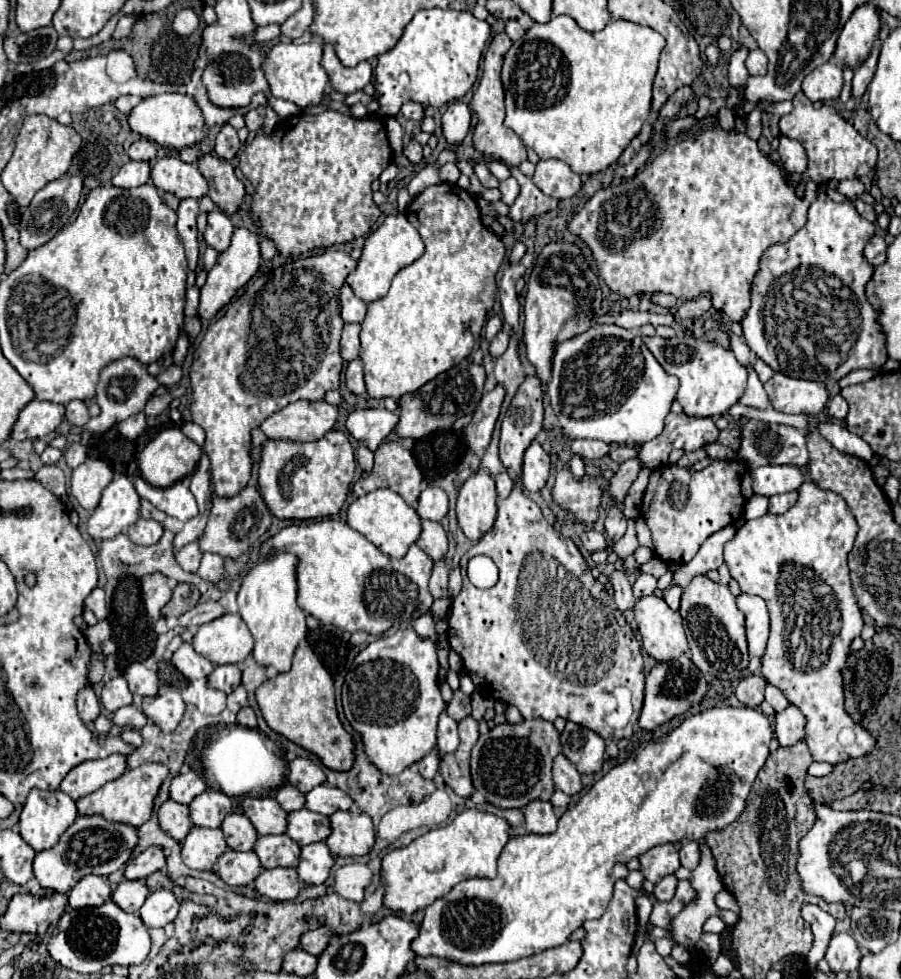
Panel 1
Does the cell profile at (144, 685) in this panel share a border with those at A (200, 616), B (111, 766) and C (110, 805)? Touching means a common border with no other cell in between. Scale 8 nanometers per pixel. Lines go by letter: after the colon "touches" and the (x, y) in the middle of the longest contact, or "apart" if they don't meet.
A: apart
B: apart
C: apart

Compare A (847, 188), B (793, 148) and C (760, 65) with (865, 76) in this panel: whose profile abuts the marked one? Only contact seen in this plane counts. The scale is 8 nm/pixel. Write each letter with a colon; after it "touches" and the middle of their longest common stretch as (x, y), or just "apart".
A: apart
B: apart
C: apart

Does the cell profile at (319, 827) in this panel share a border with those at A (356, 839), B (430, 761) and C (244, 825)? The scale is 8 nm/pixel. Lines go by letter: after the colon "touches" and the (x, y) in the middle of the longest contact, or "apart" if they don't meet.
A: touches (330, 828)
B: apart
C: apart

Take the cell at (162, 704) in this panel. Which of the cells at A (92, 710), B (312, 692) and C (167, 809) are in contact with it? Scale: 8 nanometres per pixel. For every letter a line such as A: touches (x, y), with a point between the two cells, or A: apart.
A: apart
B: apart
C: apart

